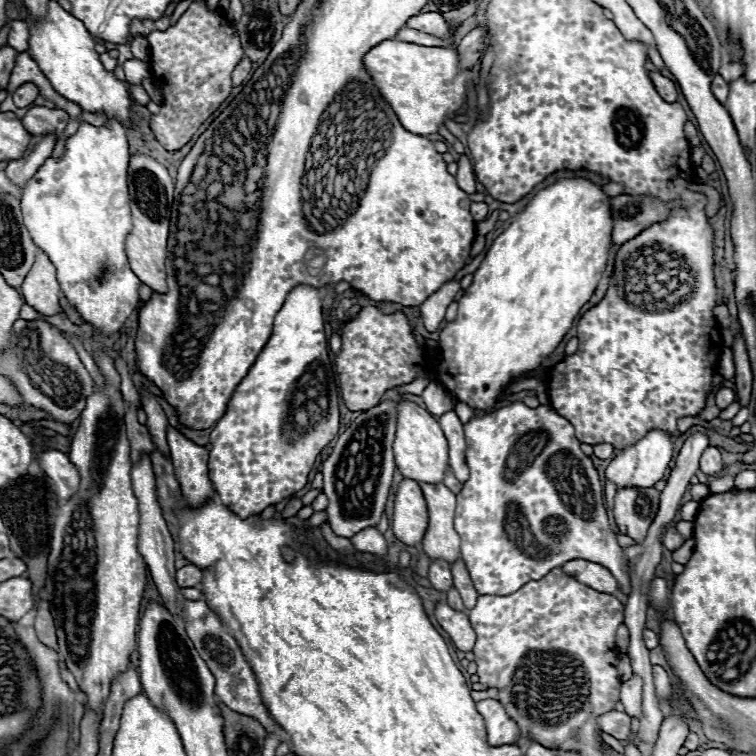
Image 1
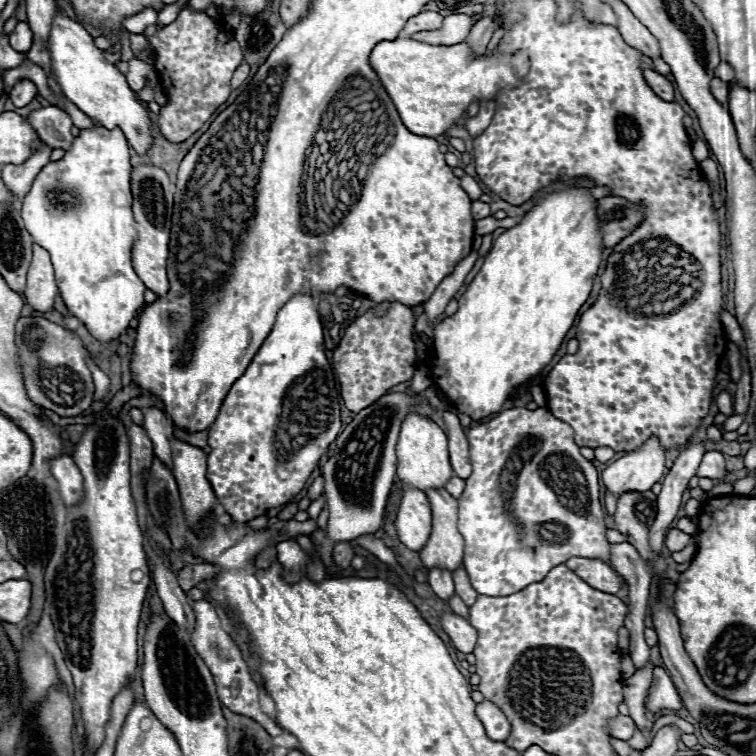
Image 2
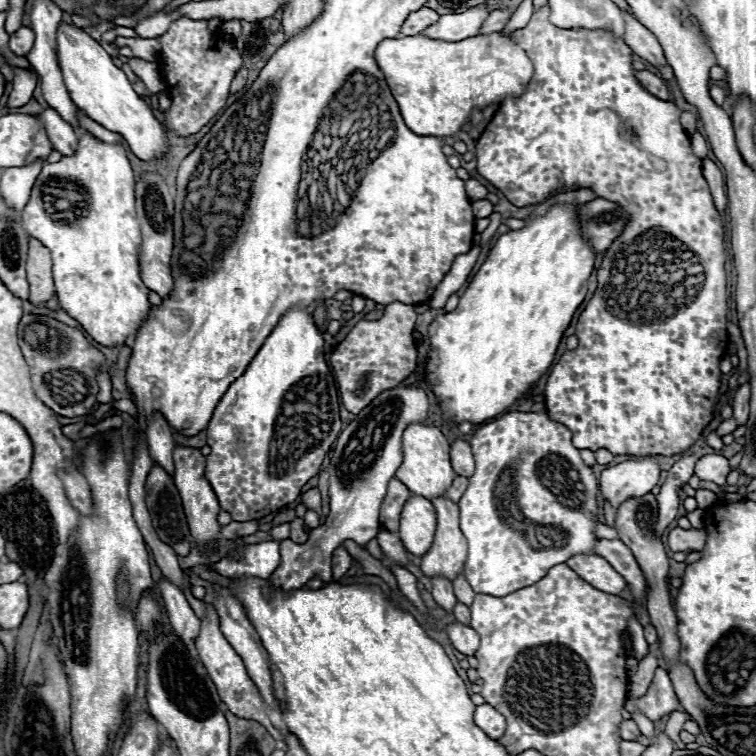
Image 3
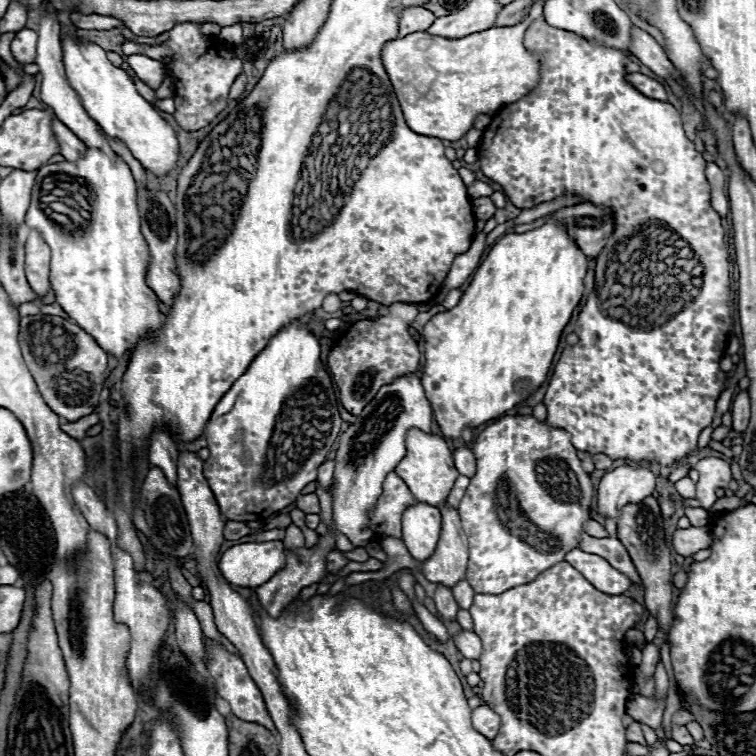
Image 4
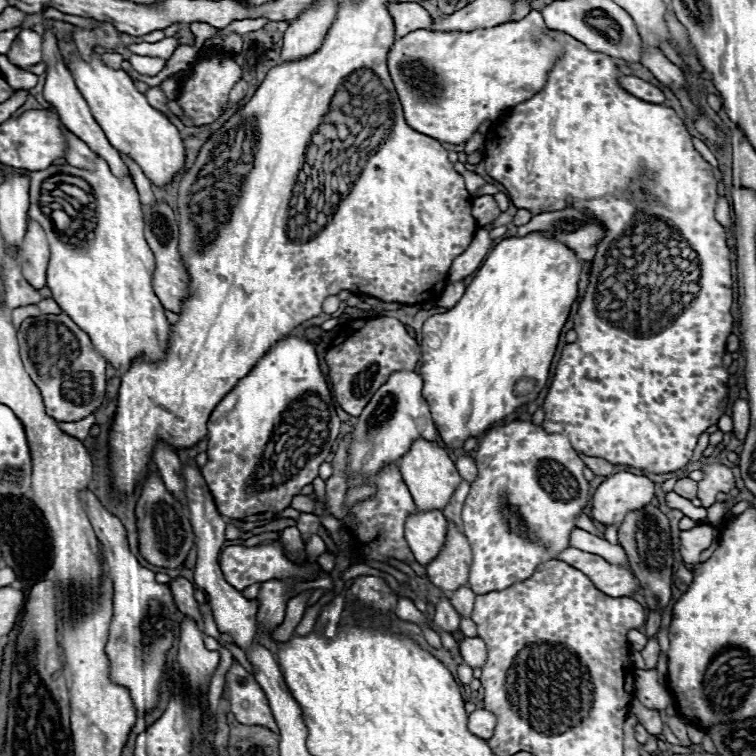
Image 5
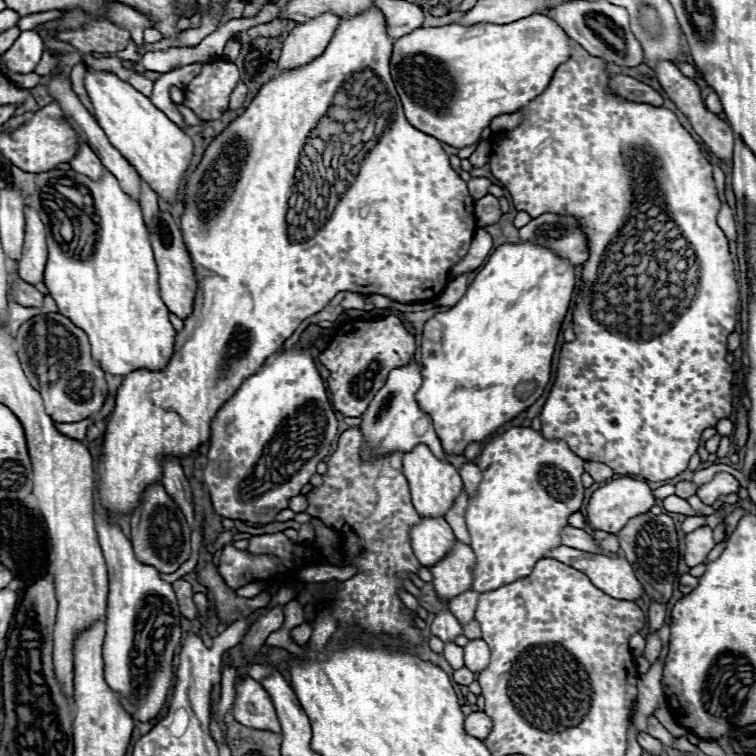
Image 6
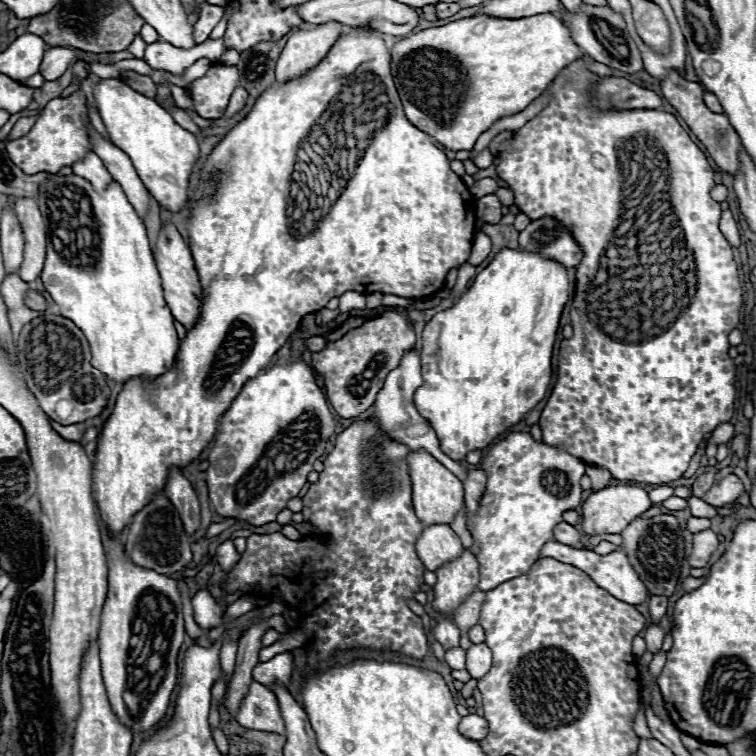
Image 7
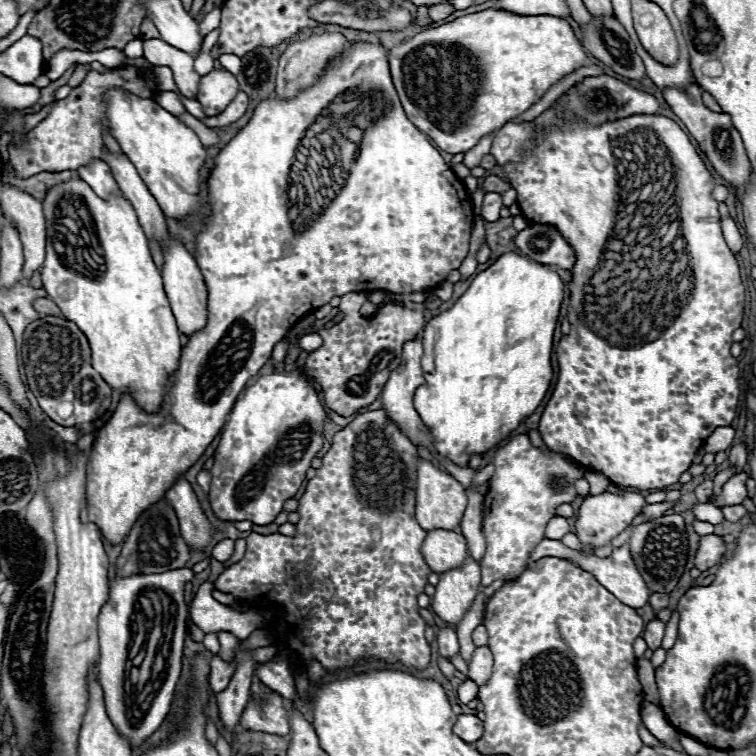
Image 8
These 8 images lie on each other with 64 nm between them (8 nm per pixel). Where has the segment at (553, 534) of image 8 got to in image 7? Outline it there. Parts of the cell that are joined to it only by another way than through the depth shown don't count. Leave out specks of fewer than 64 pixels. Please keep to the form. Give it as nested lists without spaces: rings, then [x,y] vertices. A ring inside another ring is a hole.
[[[560,522],[556,528],[554,528],[554,538],[560,540],[562,544],[568,544],[568,546],[580,546],[586,542],[584,534],[580,530],[576,530],[574,526],[566,524],[566,522]]]

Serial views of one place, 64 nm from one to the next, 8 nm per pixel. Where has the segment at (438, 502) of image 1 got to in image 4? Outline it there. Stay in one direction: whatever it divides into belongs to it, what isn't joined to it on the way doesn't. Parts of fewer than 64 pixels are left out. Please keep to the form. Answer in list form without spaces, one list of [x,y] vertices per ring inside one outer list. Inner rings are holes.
[[[440,504],[442,532],[436,550],[422,562],[422,574],[436,584],[454,586],[464,580],[468,564],[468,540],[460,528],[460,516],[456,508]]]

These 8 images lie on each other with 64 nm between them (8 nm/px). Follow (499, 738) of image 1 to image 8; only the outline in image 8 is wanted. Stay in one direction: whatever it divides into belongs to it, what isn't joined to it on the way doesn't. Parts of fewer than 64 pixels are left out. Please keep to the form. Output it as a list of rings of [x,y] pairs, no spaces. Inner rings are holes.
[[[460,714],[454,724],[454,734],[464,742],[476,742],[484,734],[484,722],[474,714]]]

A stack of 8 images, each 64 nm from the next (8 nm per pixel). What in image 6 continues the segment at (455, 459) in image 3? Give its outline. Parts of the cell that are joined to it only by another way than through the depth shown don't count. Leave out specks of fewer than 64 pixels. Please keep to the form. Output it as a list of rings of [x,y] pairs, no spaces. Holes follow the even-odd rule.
[[[464,462],[464,464],[460,466],[460,476],[462,476],[462,480],[464,480],[464,488],[466,488],[468,494],[472,496],[472,494],[476,492],[476,488],[478,488],[480,480],[482,480],[480,468],[478,468],[474,462]]]

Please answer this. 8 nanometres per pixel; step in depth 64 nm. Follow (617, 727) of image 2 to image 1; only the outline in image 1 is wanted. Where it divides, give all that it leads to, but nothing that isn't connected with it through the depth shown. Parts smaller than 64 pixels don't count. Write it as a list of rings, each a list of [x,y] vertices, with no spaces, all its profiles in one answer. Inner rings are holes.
[[[618,710],[604,712],[598,716],[598,724],[602,732],[612,734],[618,740],[626,740],[630,732],[630,716],[626,712],[618,712]]]

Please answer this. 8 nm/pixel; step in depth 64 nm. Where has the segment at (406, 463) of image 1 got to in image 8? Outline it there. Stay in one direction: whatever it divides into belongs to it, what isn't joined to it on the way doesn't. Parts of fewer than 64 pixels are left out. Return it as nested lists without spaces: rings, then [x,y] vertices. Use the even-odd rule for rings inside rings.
[[[418,458],[418,464],[416,464],[416,520],[418,524],[424,530],[434,530],[434,528],[452,530],[454,526],[460,524],[464,508],[466,508],[464,486],[458,480],[454,480],[450,474],[442,472],[430,460]]]

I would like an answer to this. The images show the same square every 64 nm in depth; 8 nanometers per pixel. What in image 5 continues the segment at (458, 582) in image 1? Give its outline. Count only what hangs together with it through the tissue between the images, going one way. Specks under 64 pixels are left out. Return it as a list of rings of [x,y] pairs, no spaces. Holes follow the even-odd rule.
[[[460,586],[458,590],[454,590],[454,592],[450,594],[450,602],[452,602],[452,606],[458,610],[460,616],[470,616],[470,614],[472,614],[474,598],[476,598],[476,594],[474,594],[468,586]]]

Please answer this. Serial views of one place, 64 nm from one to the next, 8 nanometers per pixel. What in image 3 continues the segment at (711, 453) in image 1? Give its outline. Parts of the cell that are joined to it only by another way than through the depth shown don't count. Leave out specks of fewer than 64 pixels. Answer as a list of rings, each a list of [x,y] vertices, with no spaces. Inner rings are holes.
[[[706,454],[696,464],[696,476],[700,480],[716,482],[718,486],[726,484],[728,474],[730,474],[730,464],[728,458],[724,458],[722,454]]]

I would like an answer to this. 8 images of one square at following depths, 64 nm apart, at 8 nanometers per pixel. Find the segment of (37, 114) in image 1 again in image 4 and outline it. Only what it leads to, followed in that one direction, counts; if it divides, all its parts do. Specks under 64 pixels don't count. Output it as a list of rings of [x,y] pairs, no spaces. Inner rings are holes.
[[[56,116],[52,118],[52,132],[54,132],[54,136],[56,136],[58,144],[60,144],[60,154],[62,154],[66,160],[74,162],[74,160],[78,160],[78,156],[86,150],[84,142],[82,142],[68,126],[64,126]]]

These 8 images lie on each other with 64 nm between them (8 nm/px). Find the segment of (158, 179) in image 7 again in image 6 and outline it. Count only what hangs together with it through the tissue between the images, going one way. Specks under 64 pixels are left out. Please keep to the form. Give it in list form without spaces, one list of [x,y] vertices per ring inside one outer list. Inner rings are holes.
[[[86,70],[84,88],[94,106],[96,120],[106,132],[110,144],[120,150],[156,194],[172,202],[192,158],[192,140],[162,110],[158,110],[148,96],[140,94],[112,72]]]

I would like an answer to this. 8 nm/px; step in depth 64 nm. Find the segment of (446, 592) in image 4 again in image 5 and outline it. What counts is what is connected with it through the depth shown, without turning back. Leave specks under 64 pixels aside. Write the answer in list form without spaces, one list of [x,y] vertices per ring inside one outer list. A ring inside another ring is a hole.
[[[440,596],[438,604],[436,604],[436,616],[434,616],[434,626],[446,630],[446,632],[454,632],[458,630],[460,624],[460,614],[456,612],[456,608],[452,608],[452,602],[448,596]]]

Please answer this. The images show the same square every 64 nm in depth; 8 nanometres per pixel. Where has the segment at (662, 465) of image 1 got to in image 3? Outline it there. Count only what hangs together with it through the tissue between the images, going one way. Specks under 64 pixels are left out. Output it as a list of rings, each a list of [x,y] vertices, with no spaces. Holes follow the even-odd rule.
[[[656,454],[634,456],[620,464],[606,468],[600,476],[600,492],[604,500],[618,508],[626,498],[640,498],[648,494],[660,478],[660,462]]]

